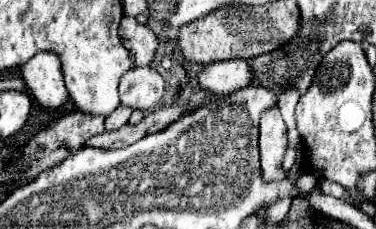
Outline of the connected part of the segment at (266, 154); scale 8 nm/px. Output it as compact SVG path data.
M274 105L266 109L260 117L260 157L262 157L262 175L266 181L284 179L284 171L280 169L284 151L286 151L286 123Z

